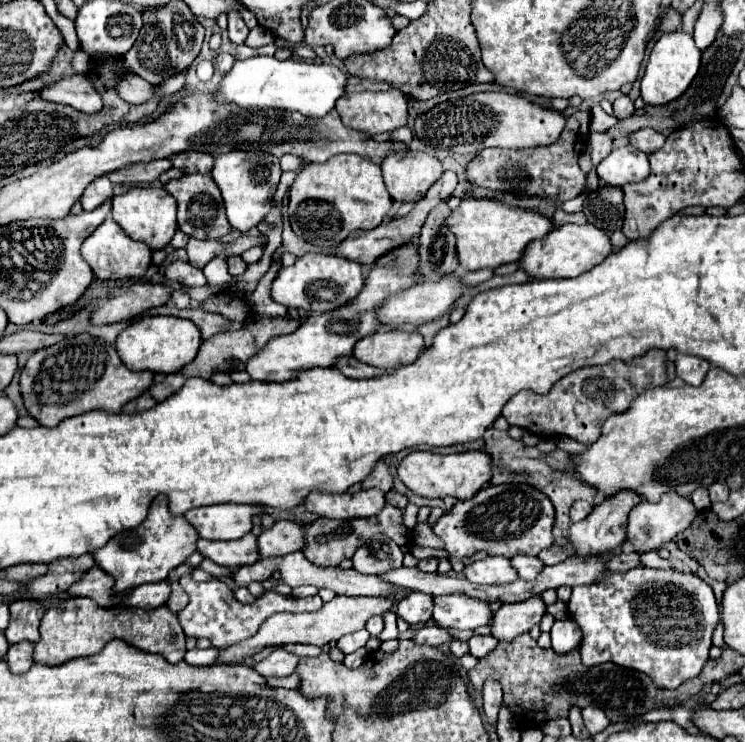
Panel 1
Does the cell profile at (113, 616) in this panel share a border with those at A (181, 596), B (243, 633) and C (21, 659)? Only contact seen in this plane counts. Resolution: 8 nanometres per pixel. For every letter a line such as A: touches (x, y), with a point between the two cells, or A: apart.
A: touches (170, 610)
B: touches (181, 625)
C: touches (33, 653)

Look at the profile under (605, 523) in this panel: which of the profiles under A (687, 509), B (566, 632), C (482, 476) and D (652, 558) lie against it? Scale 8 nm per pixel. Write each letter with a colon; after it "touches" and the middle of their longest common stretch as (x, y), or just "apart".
A: touches (628, 516)
B: apart
C: apart
D: apart

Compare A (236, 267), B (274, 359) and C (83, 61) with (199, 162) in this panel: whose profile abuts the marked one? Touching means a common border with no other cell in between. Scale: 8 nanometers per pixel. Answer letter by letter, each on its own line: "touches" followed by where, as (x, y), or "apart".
A: apart
B: apart
C: apart

